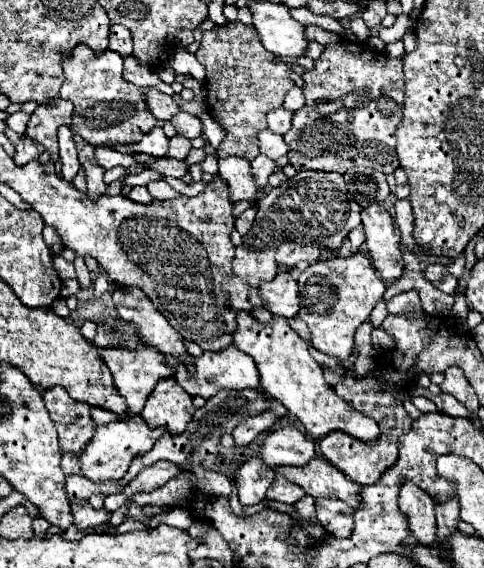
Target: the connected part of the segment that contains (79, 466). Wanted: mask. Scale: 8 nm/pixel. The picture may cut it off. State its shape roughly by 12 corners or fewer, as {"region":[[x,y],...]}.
{"region":[[142,416],[96,426],[80,454],[62,454],[66,476],[120,480],[164,428]]}

